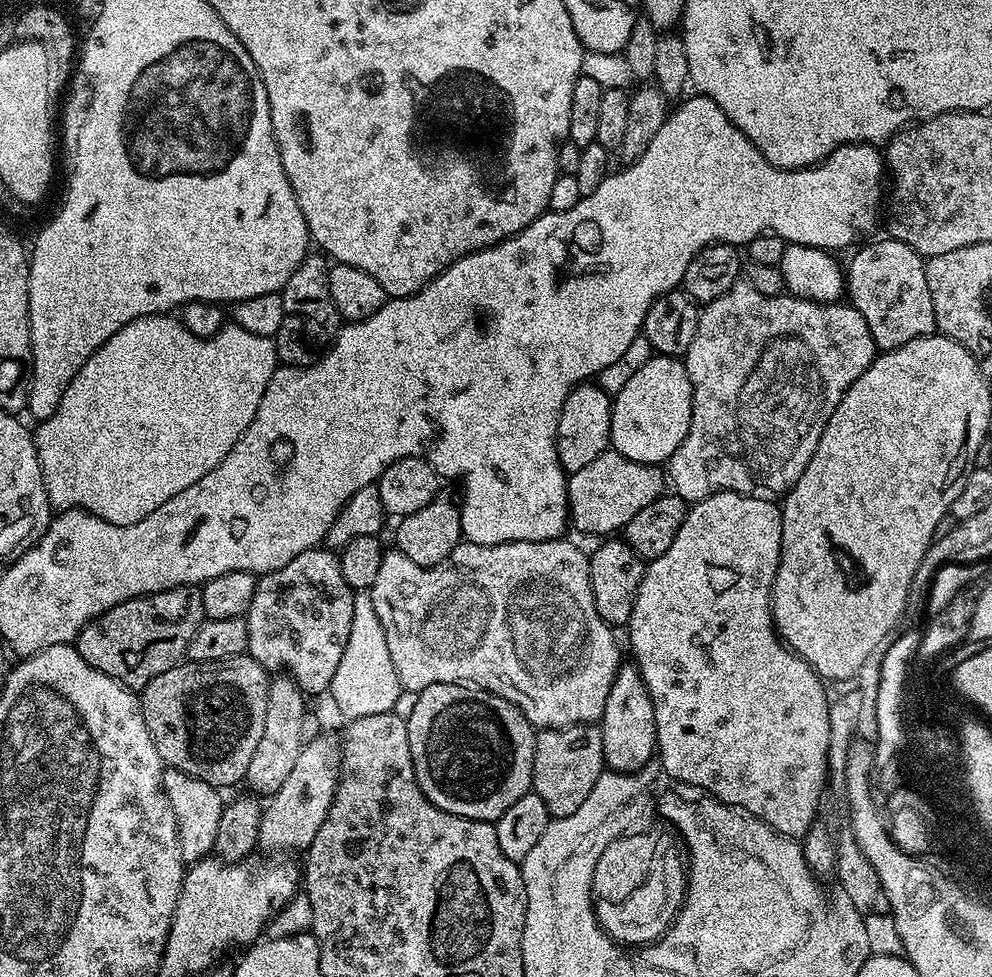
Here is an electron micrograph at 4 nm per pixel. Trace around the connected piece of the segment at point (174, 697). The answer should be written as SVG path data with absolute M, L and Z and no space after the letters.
M247 654L218 662L181 662L166 670L166 674L158 674L158 678L154 678L139 693L139 698L150 738L154 738L161 760L167 767L182 770L221 790L227 790L239 780L241 783L247 777L254 750L258 750L258 738L262 738L269 679L268 669Z

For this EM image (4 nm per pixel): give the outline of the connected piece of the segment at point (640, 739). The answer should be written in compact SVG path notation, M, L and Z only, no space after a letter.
M621 663L616 672L614 686L606 698L606 710L598 721L602 734L602 754L605 765L613 772L637 772L653 763L656 751L656 723L654 722L654 702L646 690L635 663Z

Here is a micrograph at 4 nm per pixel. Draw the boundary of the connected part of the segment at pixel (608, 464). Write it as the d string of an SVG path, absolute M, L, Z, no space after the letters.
M609 450L598 454L594 462L568 476L568 515L571 527L589 532L595 538L608 538L619 533L638 514L666 492L666 472L655 464L643 464Z

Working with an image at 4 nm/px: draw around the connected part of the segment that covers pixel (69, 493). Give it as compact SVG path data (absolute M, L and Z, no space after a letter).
M172 314L162 316L143 316L134 318L118 334L114 334L84 363L82 370L74 374L70 386L66 386L66 394L62 394L62 402L58 402L58 410L50 414L50 418L41 420L35 425L34 439L40 452L42 478L46 486L48 503L53 509L85 508L90 514L110 522L114 526L130 526L142 522L162 502L170 502L174 494L186 490L194 482L198 482L210 470L214 470L234 450L234 442L242 438L242 434L254 422L254 414L258 414L258 402L262 402L262 394L266 394L266 386L270 386L270 378L278 367L276 359L276 341L273 337L262 334L250 334L250 330L240 328L234 322L225 323L216 336L203 337L190 334L188 327Z

